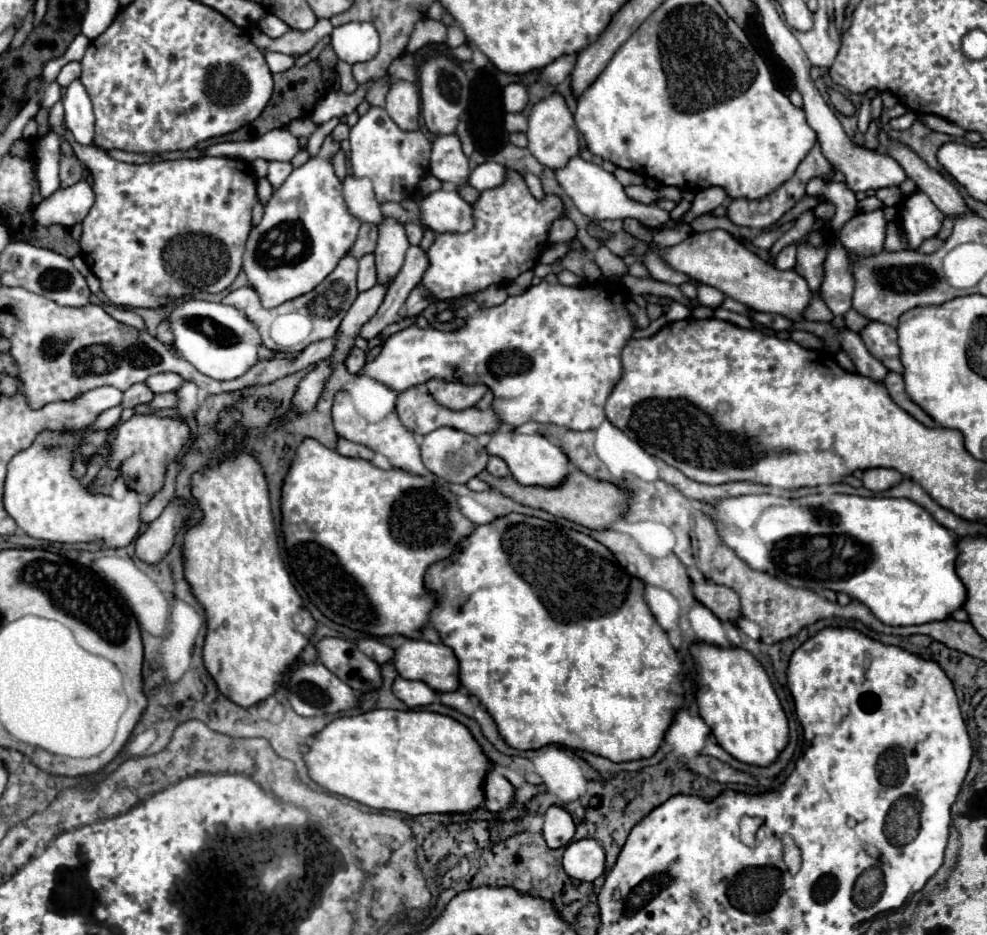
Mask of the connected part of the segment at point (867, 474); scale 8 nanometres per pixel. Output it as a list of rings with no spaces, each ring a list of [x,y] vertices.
[[[871,468],[863,472],[863,486],[871,492],[885,492],[897,486],[901,480],[903,476],[891,468]]]

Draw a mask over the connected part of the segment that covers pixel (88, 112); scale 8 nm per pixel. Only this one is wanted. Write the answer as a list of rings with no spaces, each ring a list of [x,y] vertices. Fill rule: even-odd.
[[[79,80],[71,82],[69,88],[65,88],[63,106],[65,106],[65,126],[73,132],[75,142],[79,142],[81,146],[91,146],[95,116],[91,100]]]

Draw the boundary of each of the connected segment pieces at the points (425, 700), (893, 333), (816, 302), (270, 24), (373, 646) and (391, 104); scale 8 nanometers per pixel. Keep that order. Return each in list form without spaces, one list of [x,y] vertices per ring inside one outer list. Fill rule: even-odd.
[[[397,678],[393,682],[393,692],[409,708],[429,706],[437,698],[437,692],[433,688],[429,688],[425,682],[413,682],[413,680],[405,680],[405,678]]]
[[[869,322],[859,336],[863,338],[867,350],[885,364],[887,370],[903,374],[903,364],[901,364],[901,350],[897,344],[897,330],[889,324],[881,322]]]
[[[815,296],[809,304],[809,308],[805,310],[805,318],[807,320],[817,320],[817,322],[831,322],[833,314],[831,310],[825,306],[825,302],[821,300],[821,296]]]
[[[265,14],[265,20],[261,20],[259,28],[271,38],[279,38],[289,30],[289,26],[283,20],[277,20],[277,16],[273,16],[273,14]]]
[[[375,638],[357,640],[357,648],[361,648],[361,652],[365,652],[371,660],[375,660],[381,666],[393,662],[393,658],[395,658],[395,652],[387,644],[383,644],[383,642],[375,640]]]
[[[393,84],[387,92],[387,114],[405,132],[419,130],[419,90],[413,84]]]

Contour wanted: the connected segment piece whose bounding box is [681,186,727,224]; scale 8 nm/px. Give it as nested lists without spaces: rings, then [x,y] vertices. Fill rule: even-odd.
[[[707,188],[707,190],[701,190],[697,192],[691,208],[681,216],[681,222],[693,222],[695,218],[703,216],[703,214],[709,214],[711,210],[715,210],[717,206],[723,204],[723,200],[727,200],[727,194],[723,188]]]

